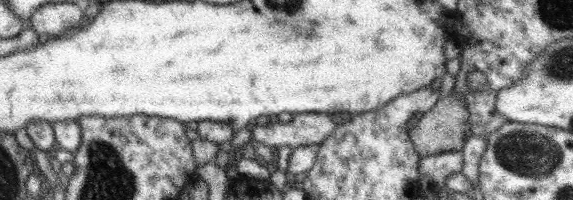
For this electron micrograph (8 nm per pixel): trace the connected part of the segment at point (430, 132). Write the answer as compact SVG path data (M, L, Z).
M451 93L448 97L439 99L430 111L423 113L423 117L415 124L416 127L406 133L421 158L445 151L462 151L465 141L472 135L469 117L471 114L464 107L461 98L457 98Z

